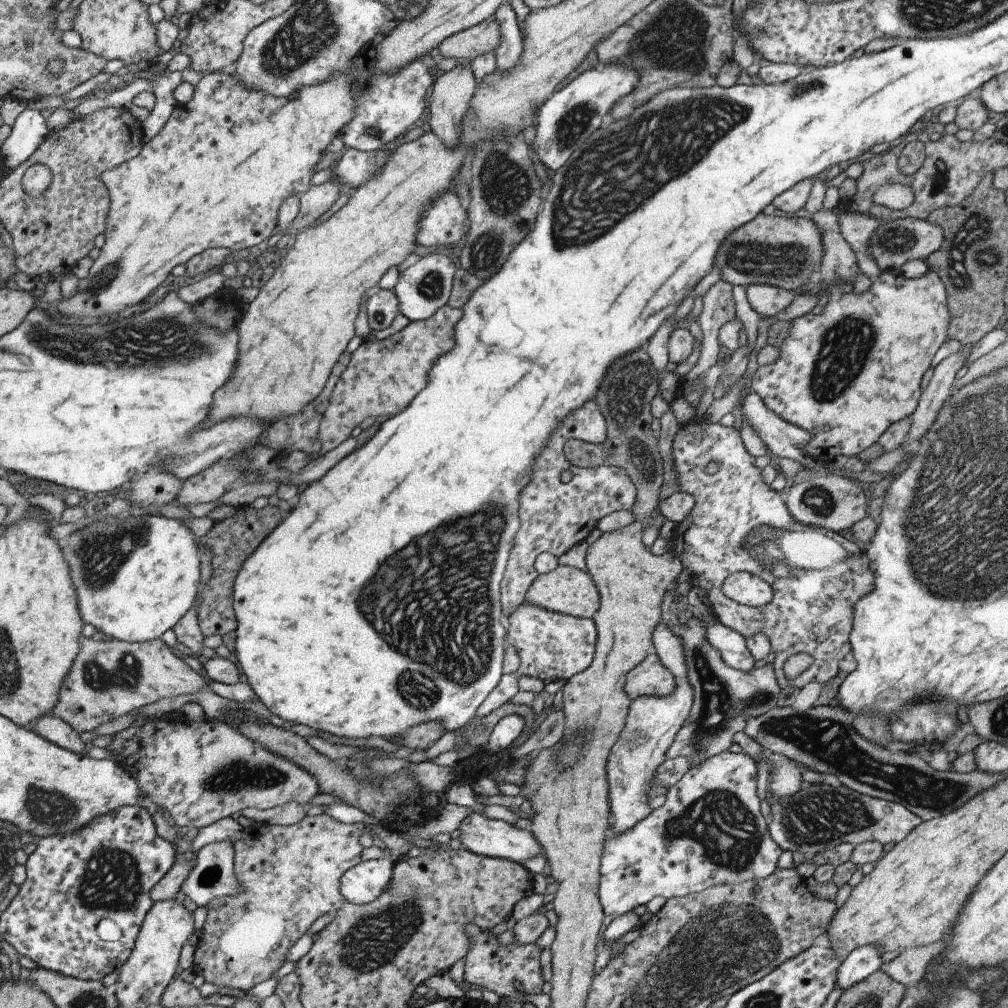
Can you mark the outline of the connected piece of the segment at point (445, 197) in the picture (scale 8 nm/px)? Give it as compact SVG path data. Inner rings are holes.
M441 193L419 220L416 243L419 246L455 246L466 235L466 210L459 203L458 194Z

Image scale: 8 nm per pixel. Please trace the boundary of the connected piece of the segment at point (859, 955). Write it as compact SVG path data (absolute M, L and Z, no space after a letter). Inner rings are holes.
M865 945L852 950L837 967L834 987L847 990L851 985L867 978L881 966L880 955L883 952L876 947Z

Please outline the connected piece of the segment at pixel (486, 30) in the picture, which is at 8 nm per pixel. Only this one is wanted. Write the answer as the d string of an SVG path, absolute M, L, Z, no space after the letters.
M489 19L444 38L434 52L444 58L472 59L484 52L494 52L499 37L497 24Z

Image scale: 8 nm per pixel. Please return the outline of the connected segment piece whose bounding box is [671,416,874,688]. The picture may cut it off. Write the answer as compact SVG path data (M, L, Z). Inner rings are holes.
M703 416L700 419L688 420L686 423L679 426L672 438L671 462L673 470L675 470L676 474L677 488L684 493L692 495L694 498L693 508L687 513L687 516L683 518L680 523L676 523L676 527L674 528L674 532L671 536L671 538L674 539L673 542L675 545L673 554L679 557L683 567L687 567L691 571L691 586L697 585L702 589L706 588L708 605L712 610L712 614L725 626L736 630L744 638L753 636L753 634L757 634L757 632L765 635L765 638L767 638L770 642L770 648L774 654L774 675L776 678L776 684L779 685L780 688L787 688L789 685L800 685L804 687L810 682L818 682L819 684L822 684L828 680L830 681L838 670L838 664L844 659L844 656L850 652L848 636L850 635L852 629L854 604L861 597L866 595L868 591L872 590L872 580L874 576L872 575L872 570L869 568L868 558L865 556L863 548L846 540L840 533L795 522L795 520L787 512L787 508L784 504L783 492L775 491L769 484L763 482L761 469L753 464L753 462L755 462L755 457L748 453L748 450L742 443L740 432L734 427L724 427L719 422L709 422L709 419ZM713 460L719 462L719 469L716 473L711 475L705 471L705 466ZM737 571L747 571L748 573L760 576L764 581L767 581L771 587L771 600L763 606L751 608L747 605L736 603L734 600L727 598L720 590L721 583L725 580L726 576L736 573ZM797 653L809 654L814 661L811 663L811 666L809 666L809 668L797 679L790 681L785 678L783 663L787 660L787 658L796 655Z

